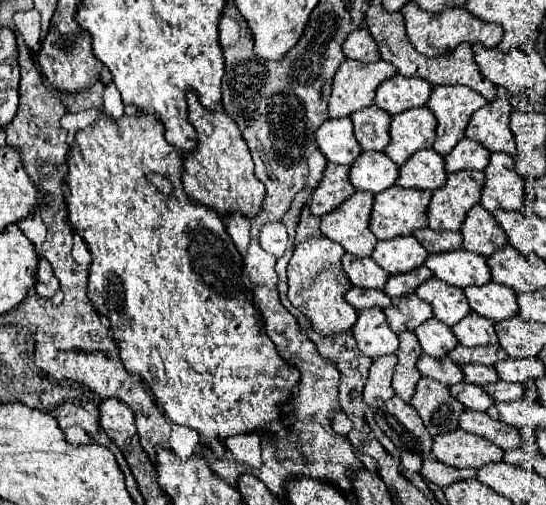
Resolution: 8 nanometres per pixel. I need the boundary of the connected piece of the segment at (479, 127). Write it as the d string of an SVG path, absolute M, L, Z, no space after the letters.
M498 87L496 101L488 103L472 115L466 127L466 137L482 143L492 153L506 153L516 157L516 143L510 131L510 113L512 105L508 103L506 89Z

